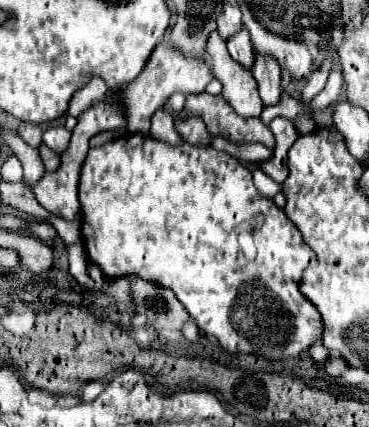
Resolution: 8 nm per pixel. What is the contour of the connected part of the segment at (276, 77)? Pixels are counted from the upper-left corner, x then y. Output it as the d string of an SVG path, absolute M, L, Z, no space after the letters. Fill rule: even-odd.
M259 55L255 57L253 77L259 85L259 95L263 105L277 105L281 101L281 69L273 57Z

